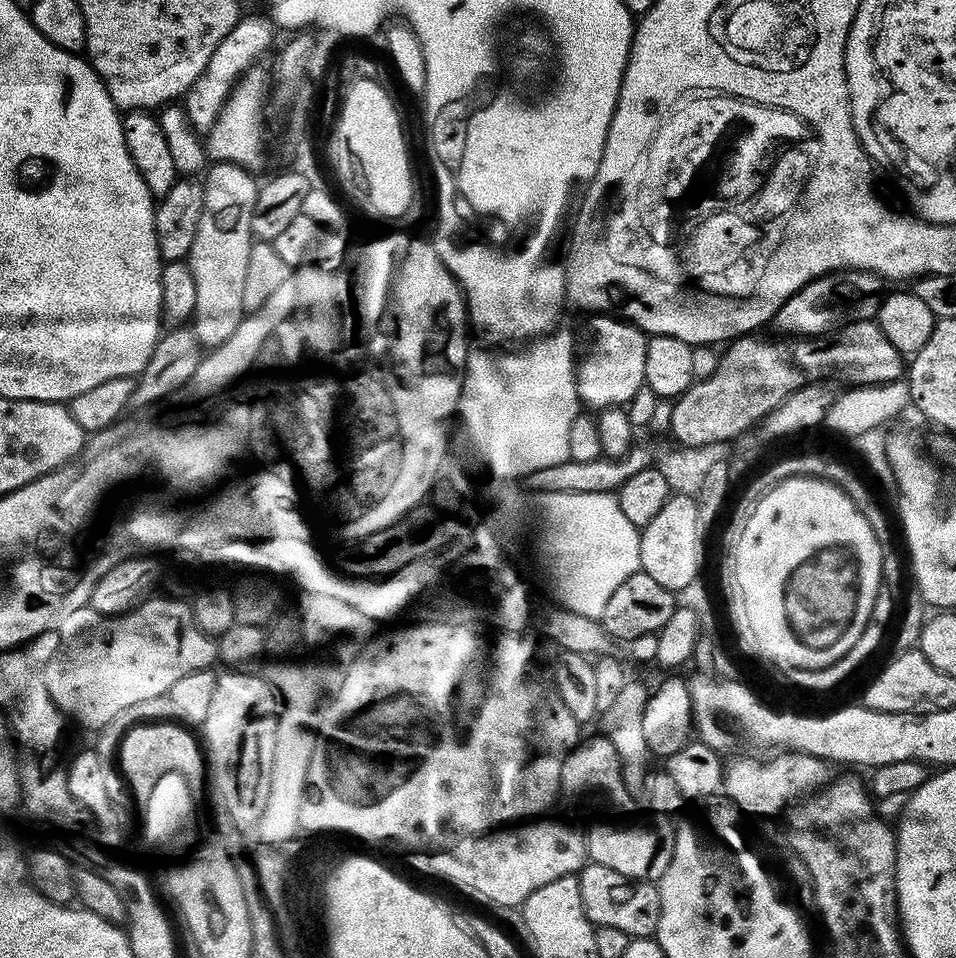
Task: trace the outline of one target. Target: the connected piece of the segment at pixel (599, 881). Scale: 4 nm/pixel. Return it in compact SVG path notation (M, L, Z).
M585 863L578 873L584 916L593 926L615 926L630 938L651 937L662 924L662 896L649 880L624 877L607 866Z

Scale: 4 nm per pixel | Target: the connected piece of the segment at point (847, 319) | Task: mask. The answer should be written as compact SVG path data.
M857 268L833 275L831 278L821 278L814 284L809 284L803 292L780 308L778 314L770 321L771 327L776 327L780 334L792 338L815 338L831 334L859 320L871 320L879 313L890 293L889 278L883 271L873 271L867 268Z

